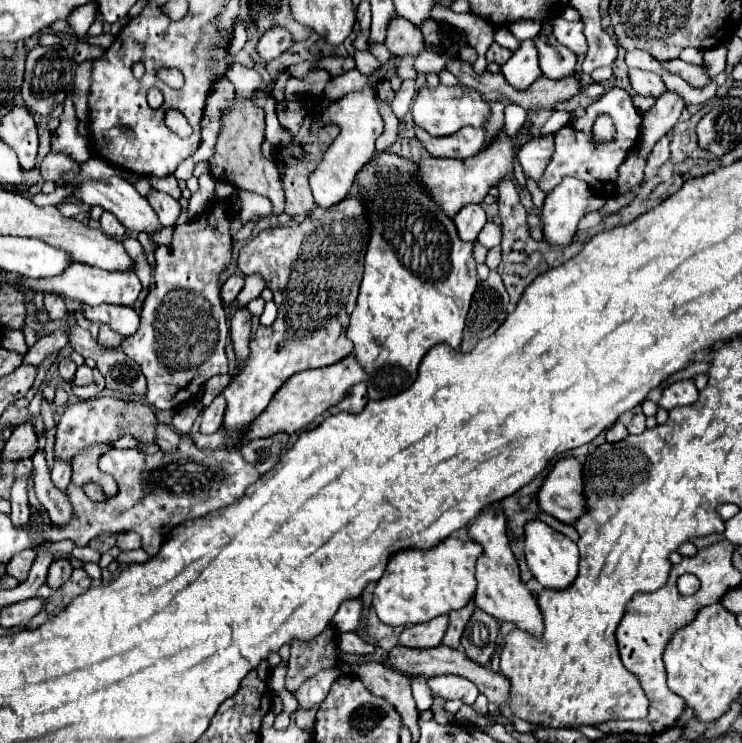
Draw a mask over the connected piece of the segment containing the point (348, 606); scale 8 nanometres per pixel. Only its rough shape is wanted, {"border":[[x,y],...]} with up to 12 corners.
{"border":[[347,600],[333,618],[339,634],[357,630],[363,600]]}

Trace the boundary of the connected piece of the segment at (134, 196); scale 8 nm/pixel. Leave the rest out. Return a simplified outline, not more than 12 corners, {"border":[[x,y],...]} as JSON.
{"border":[[119,176],[75,196],[115,214],[131,232],[159,232],[147,198]]}

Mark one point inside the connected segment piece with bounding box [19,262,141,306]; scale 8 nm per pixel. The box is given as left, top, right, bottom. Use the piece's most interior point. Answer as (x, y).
(88, 284)

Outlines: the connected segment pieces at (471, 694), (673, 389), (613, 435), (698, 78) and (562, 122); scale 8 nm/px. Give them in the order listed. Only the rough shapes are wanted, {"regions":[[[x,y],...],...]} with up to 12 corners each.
{"regions":[[[433,676],[433,698],[473,704],[477,686],[463,676]],[[681,380],[663,390],[659,408],[693,404],[699,390],[693,380]],[[621,422],[609,428],[607,442],[621,442],[629,436]],[[679,58],[661,62],[667,72],[701,88],[711,82],[703,66]],[[554,110],[540,135],[554,134],[569,122],[568,112]]]}

